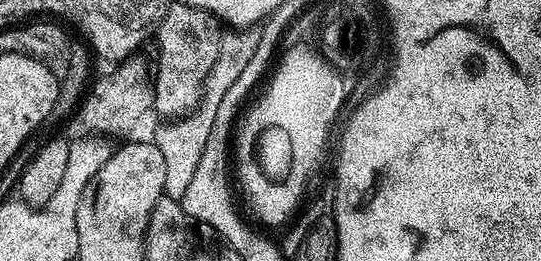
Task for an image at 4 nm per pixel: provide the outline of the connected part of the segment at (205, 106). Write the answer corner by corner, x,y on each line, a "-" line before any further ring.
250,32
251,35
229,35
224,34
220,43
220,51
217,60
210,74
204,83
204,95
201,98
201,104
198,106
198,112
190,113
188,117
176,120
171,127
165,125
158,126
154,137
154,144
159,147
159,151
166,160
166,182
164,184
165,196
181,201
187,193
187,188
191,183
199,161
203,157
203,151
207,145
209,135
211,135
211,126
215,123
215,114
218,111
219,103
223,96
227,95
230,87
235,85
235,80
243,75
244,68
251,63
252,56
255,55
255,49
258,46
260,34

